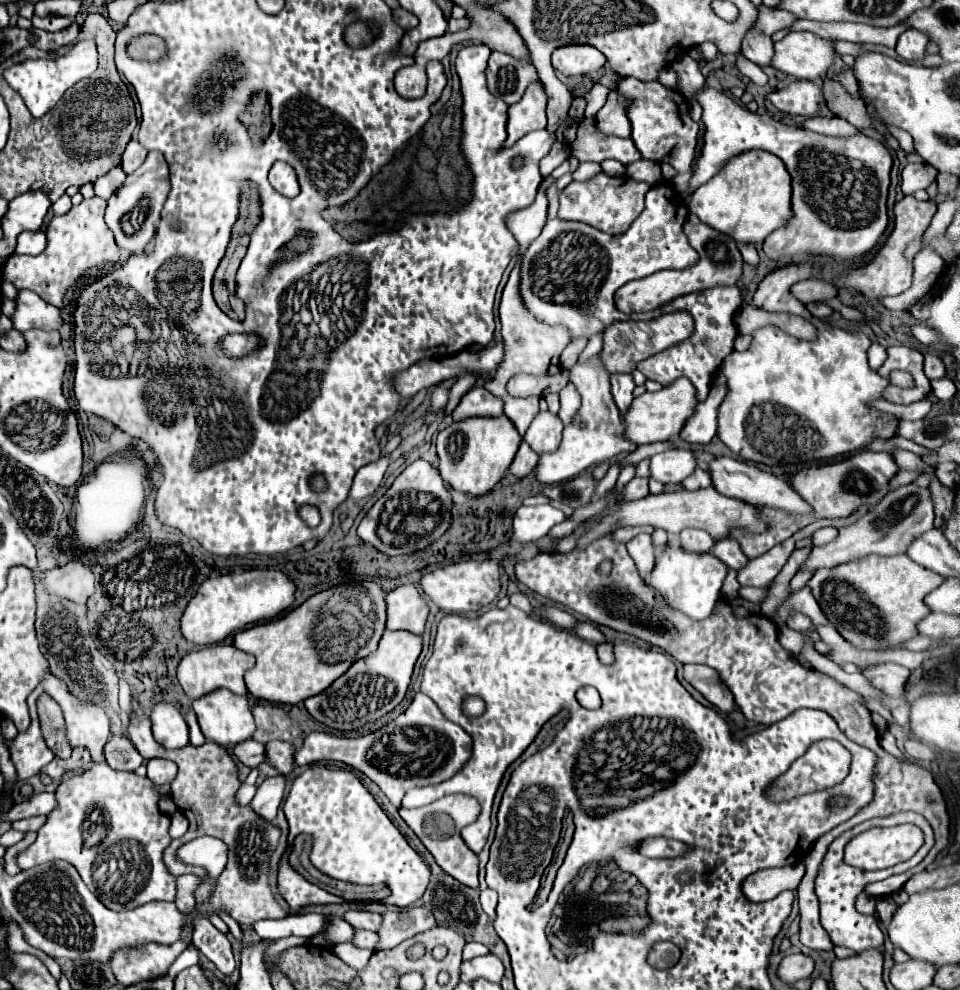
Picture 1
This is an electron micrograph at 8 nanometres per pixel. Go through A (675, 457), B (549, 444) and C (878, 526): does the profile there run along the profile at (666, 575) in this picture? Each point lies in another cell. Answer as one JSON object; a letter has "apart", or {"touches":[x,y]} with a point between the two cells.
{"A":"apart","B":"apart","C":"apart"}

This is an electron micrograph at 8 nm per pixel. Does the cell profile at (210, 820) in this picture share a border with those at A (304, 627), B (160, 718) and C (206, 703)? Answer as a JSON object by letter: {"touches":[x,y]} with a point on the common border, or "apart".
{"A":"apart","B":{"touches":[157,740]},"C":{"touches":[219,744]}}

